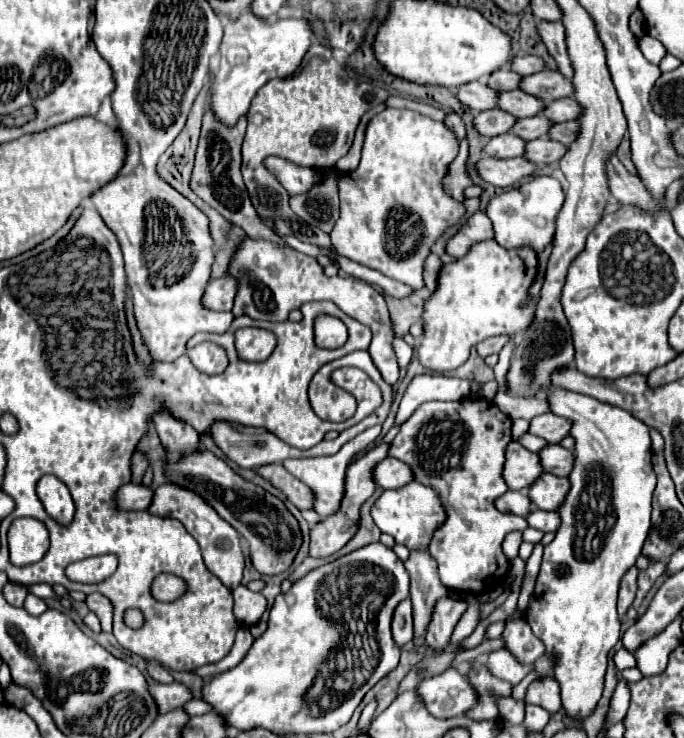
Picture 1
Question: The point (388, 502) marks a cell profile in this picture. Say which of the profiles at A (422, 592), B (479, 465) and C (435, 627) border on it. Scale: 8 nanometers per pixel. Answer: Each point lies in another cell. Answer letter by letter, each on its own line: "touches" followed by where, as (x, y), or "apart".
A: touches (417, 549)
B: touches (440, 503)
C: apart

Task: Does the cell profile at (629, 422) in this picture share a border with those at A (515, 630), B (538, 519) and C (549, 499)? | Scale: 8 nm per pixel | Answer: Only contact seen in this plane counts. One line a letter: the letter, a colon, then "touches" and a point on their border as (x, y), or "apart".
A: touches (534, 634)
B: touches (559, 520)
C: touches (567, 492)

